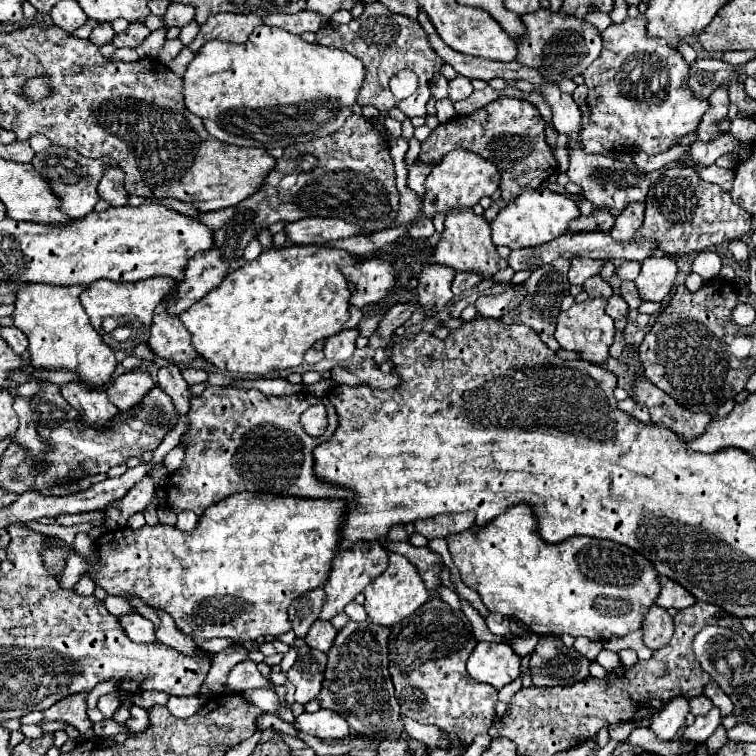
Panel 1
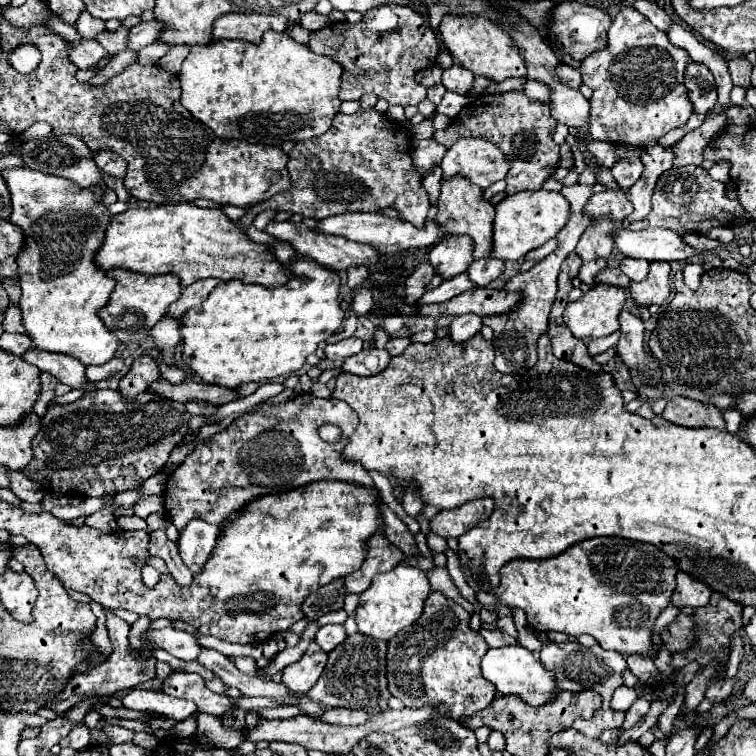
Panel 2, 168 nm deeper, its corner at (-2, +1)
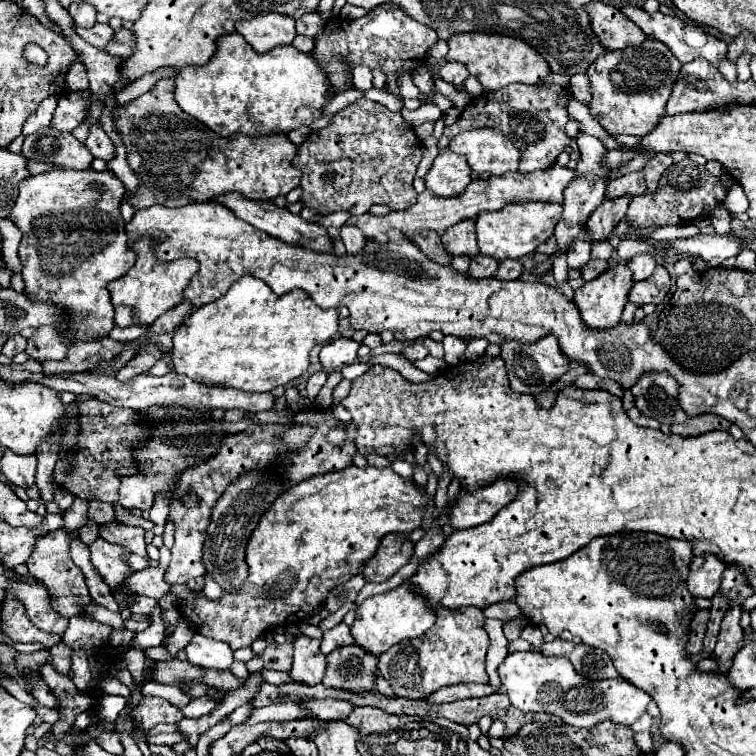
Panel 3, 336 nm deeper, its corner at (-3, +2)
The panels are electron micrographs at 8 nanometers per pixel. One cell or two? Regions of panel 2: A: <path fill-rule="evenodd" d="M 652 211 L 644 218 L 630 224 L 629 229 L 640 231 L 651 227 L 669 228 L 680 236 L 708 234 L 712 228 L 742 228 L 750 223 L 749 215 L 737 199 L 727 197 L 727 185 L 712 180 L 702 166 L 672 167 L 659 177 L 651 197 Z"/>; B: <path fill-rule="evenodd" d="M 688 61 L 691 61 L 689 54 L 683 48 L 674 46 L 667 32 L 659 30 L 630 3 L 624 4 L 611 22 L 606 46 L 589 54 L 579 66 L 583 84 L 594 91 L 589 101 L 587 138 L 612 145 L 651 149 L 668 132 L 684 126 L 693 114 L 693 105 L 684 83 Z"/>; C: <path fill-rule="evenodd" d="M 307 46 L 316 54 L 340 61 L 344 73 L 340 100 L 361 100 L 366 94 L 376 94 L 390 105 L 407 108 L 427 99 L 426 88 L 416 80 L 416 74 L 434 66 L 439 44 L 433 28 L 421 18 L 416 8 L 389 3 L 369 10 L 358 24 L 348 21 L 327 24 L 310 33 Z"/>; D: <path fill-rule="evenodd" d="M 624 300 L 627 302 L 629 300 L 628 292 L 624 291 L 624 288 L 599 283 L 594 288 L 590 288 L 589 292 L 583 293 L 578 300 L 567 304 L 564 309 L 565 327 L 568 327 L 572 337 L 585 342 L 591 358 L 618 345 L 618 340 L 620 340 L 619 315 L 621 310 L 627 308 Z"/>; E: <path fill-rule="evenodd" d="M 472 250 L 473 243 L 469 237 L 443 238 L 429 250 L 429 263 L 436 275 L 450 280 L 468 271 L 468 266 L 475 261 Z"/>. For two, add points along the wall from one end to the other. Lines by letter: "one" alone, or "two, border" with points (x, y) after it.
A: one
B: one
C: one
D: two, border (619, 328), (608, 335), (594, 338), (586, 344)
E: one

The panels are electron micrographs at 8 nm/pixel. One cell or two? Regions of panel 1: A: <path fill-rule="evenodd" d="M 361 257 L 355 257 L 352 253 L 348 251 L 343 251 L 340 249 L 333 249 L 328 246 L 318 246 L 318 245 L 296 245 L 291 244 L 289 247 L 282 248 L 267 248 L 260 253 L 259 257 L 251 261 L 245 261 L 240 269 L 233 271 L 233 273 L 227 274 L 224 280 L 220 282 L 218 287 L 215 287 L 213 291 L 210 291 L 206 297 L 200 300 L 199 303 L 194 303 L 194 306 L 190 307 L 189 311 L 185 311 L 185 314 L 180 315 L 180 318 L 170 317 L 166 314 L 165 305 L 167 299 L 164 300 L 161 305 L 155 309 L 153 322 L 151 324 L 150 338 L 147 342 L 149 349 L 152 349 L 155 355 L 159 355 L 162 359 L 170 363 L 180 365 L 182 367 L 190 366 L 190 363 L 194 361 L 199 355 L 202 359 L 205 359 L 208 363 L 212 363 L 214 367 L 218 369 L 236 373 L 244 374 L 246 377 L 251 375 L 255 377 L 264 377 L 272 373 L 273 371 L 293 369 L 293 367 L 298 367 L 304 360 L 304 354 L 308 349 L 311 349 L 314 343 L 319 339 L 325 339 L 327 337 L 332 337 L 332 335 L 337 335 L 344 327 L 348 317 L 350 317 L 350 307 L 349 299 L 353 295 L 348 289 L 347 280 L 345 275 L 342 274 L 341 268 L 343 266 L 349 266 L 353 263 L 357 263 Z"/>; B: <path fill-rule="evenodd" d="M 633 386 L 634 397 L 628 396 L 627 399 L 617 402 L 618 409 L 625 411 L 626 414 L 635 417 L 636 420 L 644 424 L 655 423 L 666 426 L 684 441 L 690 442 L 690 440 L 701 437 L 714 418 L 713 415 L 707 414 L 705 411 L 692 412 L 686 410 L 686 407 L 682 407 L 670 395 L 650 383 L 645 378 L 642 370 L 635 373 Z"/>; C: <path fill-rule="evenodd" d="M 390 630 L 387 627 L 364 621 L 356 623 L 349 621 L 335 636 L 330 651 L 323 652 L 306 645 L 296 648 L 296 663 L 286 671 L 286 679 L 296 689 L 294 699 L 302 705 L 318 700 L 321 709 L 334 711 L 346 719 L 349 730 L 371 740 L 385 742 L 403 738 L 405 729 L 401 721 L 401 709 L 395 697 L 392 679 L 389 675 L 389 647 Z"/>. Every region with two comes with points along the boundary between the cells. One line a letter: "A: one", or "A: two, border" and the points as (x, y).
A: two, border (179, 318), (189, 332), (191, 346), (198, 355)
B: two, border (632, 398), (647, 408), (651, 422)
C: two, border (327, 652), (321, 687), (315, 699)

